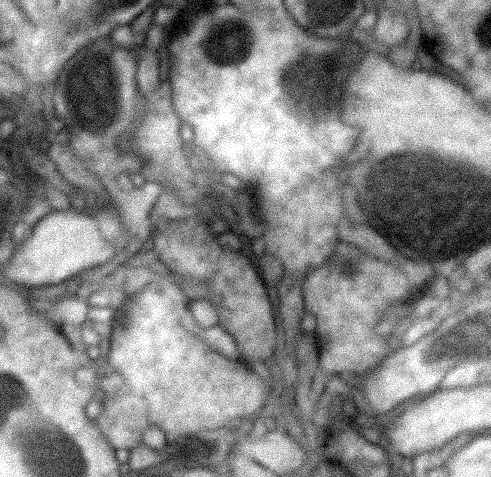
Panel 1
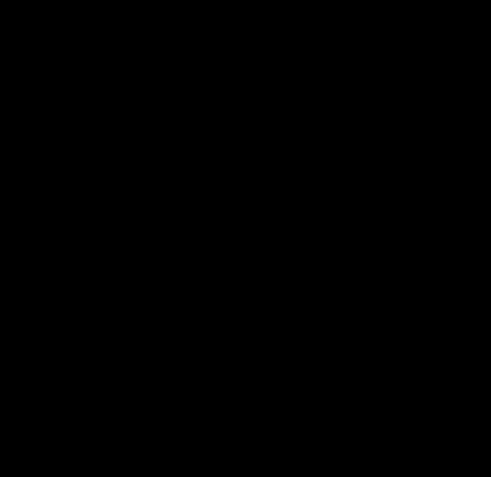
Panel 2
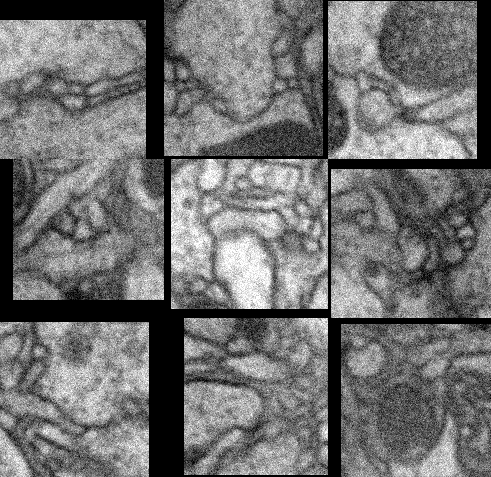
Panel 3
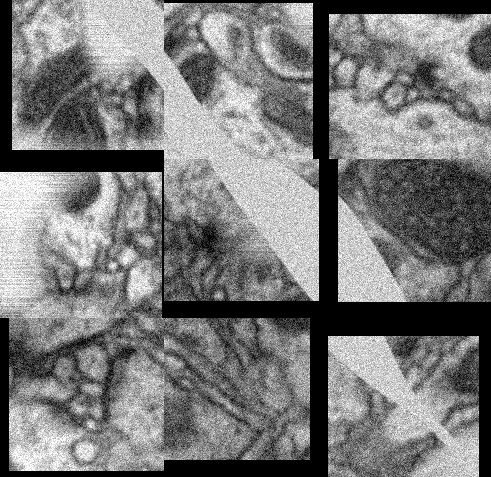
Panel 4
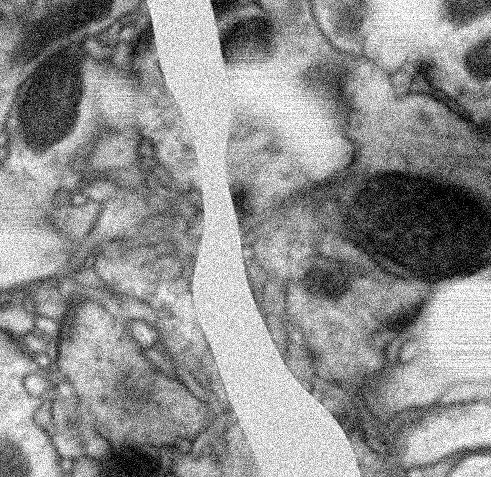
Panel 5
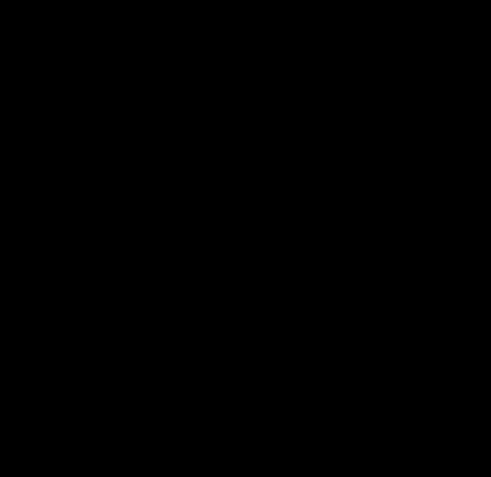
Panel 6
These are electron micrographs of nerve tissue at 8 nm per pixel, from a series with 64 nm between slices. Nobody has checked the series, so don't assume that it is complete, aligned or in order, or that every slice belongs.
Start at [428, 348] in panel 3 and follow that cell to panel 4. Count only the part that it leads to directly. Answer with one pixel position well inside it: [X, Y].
[373, 79]

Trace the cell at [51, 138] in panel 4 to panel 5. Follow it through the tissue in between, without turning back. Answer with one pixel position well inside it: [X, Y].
[52, 115]

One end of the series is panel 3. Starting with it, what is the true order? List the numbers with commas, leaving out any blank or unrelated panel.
3, 1, 5, 4

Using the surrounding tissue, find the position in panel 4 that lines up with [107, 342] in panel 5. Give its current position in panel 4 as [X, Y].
[160, 389]

